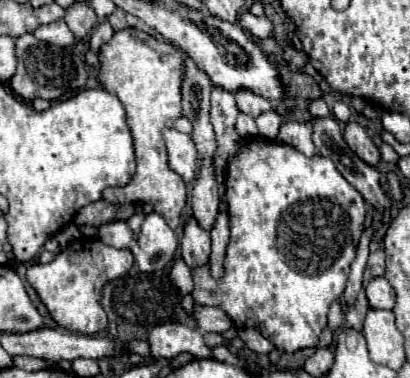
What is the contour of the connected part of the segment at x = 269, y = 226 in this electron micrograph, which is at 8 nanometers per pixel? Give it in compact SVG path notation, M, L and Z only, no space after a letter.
M247 136L241 142L241 148L235 152L235 156L229 160L227 164L227 174L225 174L225 194L223 194L223 202L227 206L227 214L229 214L229 228L231 228L231 238L227 244L227 252L225 252L225 260L223 260L223 276L221 278L211 278L209 276L209 268L205 266L197 266L191 270L195 288L191 292L195 306L217 306L221 308L231 322L235 324L235 328L255 328L259 330L269 342L275 344L277 350L283 352L297 352L303 348L311 348L317 344L321 330L327 326L327 312L329 306L333 304L333 300L343 292L347 276L349 276L349 266L355 260L355 250L359 244L359 238L365 230L365 200L363 196L339 174L339 170L335 168L333 160L321 154L315 154L311 158L307 158L305 154L301 154L299 150L295 150L293 146L285 144L285 142L277 142L277 140L267 140L261 136Z

